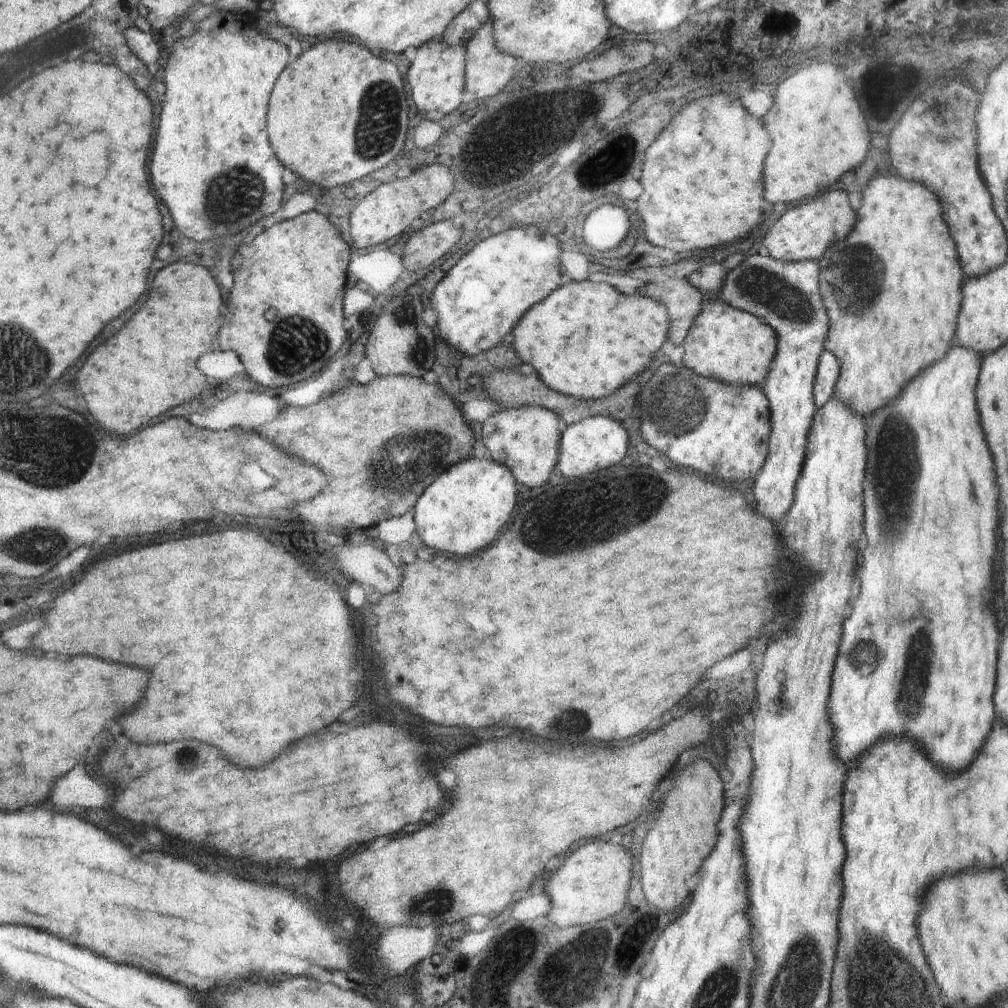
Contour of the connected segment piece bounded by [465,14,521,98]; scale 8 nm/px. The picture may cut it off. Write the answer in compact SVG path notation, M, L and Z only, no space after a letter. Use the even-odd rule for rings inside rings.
M490 14L488 20L478 27L465 48L467 50L465 56L465 90L472 92L475 98L496 96L521 69L518 58L511 54L504 54L496 48L493 20L490 18Z

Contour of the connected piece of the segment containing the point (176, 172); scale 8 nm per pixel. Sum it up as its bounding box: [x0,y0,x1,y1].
[152,10,288,240]

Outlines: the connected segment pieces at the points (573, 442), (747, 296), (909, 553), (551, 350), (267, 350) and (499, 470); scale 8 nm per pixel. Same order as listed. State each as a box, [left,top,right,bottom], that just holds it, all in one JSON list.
[[556,415,629,478],[717,254,829,522],[828,344,998,772],[512,282,668,399],[220,210,352,388],[414,457,518,556]]

